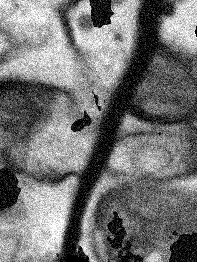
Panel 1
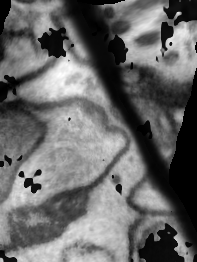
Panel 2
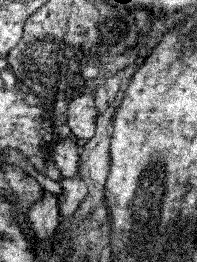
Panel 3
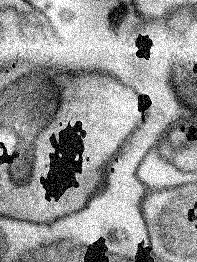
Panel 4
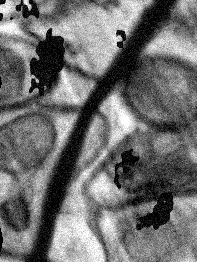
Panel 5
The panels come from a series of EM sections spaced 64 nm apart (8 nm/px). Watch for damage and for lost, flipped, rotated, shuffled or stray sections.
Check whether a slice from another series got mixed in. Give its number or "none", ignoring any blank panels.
3

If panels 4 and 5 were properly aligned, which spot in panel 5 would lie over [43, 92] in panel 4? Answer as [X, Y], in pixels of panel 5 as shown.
[40, 131]

